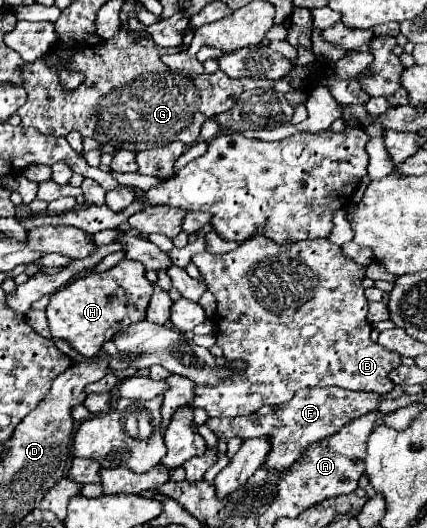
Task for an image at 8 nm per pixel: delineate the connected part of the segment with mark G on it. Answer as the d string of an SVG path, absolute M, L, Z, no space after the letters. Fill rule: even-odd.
M121 28L119 34L113 36L111 40L103 40L97 46L85 46L77 50L73 58L59 60L53 58L53 52L41 56L37 58L37 62L23 66L23 78L27 82L25 84L27 102L17 110L17 114L21 116L21 124L33 126L43 134L51 136L67 136L71 130L77 130L83 136L95 138L97 142L107 142L113 148L127 148L133 152L165 146L173 140L193 144L199 140L199 132L205 118L211 118L219 112L233 108L233 104L245 90L261 86L261 82L253 82L251 78L233 80L225 72L195 76L193 72L171 70L161 62L161 56L165 52L167 50L157 46L153 40L133 40L133 36L127 34L125 28ZM63 68L83 72L85 82L81 82L77 90L65 90L65 86L61 86L59 80L59 70Z

